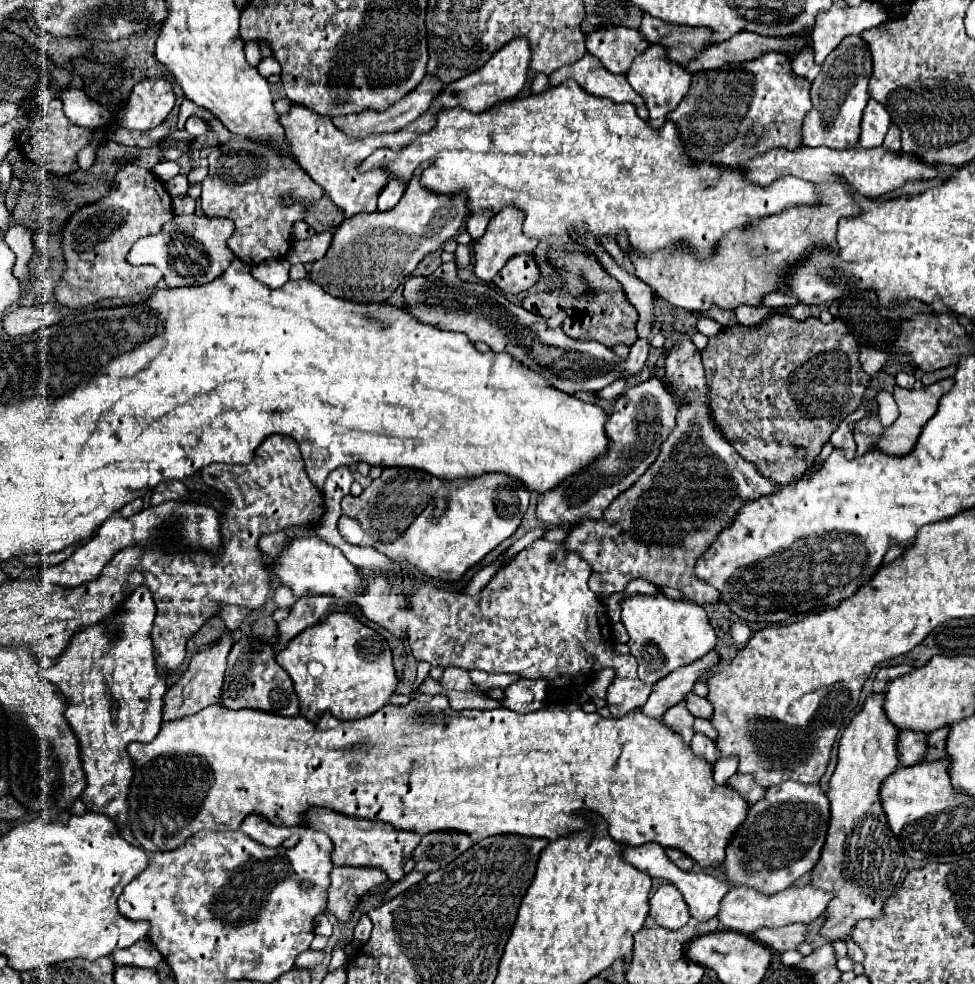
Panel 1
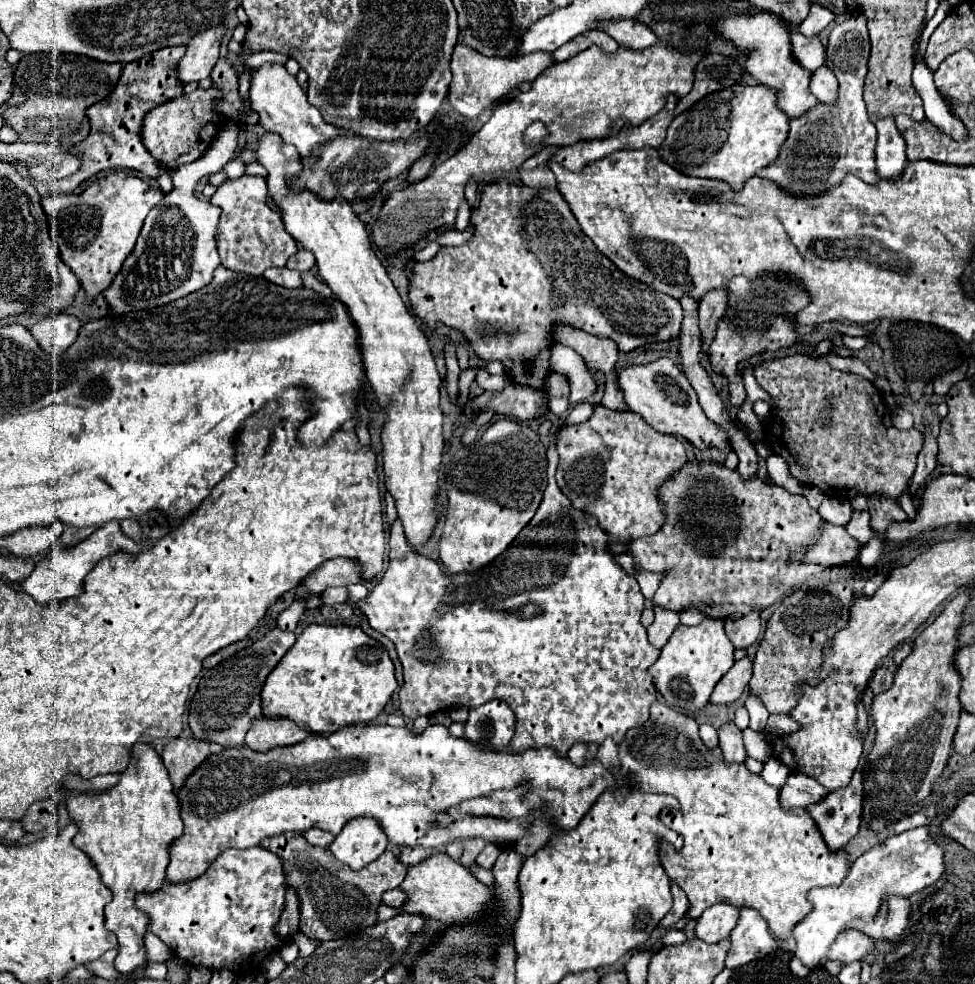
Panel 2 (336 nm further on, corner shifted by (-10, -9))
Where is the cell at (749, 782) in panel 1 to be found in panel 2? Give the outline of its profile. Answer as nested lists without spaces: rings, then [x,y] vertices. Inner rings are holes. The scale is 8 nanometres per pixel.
[[[791,773],[779,791],[779,803],[783,809],[807,807],[811,803],[817,803],[825,795],[827,789],[823,789],[823,785],[819,785],[813,777],[807,777],[803,773]]]

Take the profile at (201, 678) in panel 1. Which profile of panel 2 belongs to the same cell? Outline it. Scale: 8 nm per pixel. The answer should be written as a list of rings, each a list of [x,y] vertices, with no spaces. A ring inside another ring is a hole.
[[[177,737],[169,745],[165,745],[161,757],[163,763],[171,775],[171,781],[175,789],[183,783],[183,777],[195,769],[209,753],[219,753],[223,747],[205,739],[195,739],[195,737]]]

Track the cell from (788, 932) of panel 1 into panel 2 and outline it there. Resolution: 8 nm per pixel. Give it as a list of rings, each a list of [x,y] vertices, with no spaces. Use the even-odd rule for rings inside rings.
[[[847,929],[837,935],[827,957],[837,959],[841,963],[853,963],[853,961],[859,961],[863,955],[867,955],[871,949],[873,949],[873,943],[865,933],[857,929]]]

